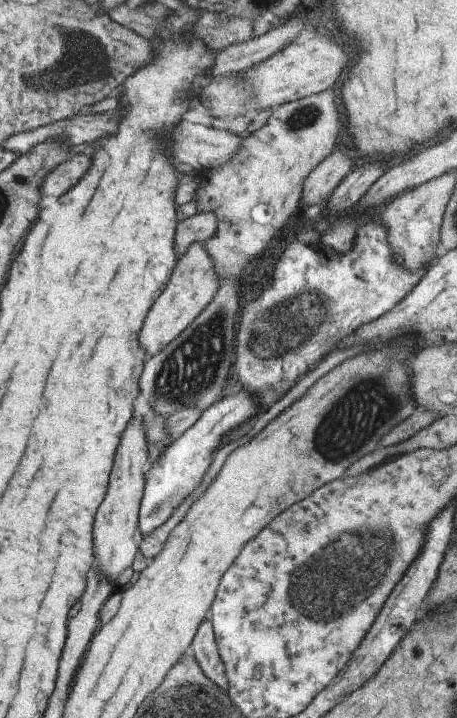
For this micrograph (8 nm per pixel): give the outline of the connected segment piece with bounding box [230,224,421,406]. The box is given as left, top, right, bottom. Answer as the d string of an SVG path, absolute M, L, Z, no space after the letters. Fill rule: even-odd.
M381 224L361 226L351 252L327 252L321 248L321 243L311 246L295 240L279 257L272 258L271 263L274 264L271 284L261 291L255 302L246 305L240 312L240 321L235 328L236 357L230 369L230 373L241 380L243 388L259 392L261 404L265 406L273 404L275 398L287 390L289 382L313 368L323 352L337 344L343 336L389 312L421 276L421 272L405 272L393 264L387 248L387 234Z

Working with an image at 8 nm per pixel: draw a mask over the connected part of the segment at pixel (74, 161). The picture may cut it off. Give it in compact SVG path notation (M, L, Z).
M79 154L79 156L69 158L61 166L57 166L51 174L45 176L45 180L41 184L43 196L55 202L55 198L65 194L81 178L81 174L85 174L89 170L89 164L91 164L91 156Z

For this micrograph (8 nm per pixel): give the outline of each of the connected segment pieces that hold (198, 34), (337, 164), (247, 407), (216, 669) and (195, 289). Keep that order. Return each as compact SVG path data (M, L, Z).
M203 10L189 33L189 40L191 38L201 40L202 44L214 53L231 43L245 44L250 39L252 23L243 18L229 18L228 21L225 21L226 24L218 27L218 23L223 23L219 21L218 15L218 11L206 12Z
M341 150L331 152L311 174L303 179L301 187L301 204L303 206L315 206L333 192L333 188L339 184L339 180L349 172L351 162L343 156Z
M243 390L235 392L233 396L221 398L213 406L202 410L193 426L190 426L180 437L174 438L151 462L144 473L144 491L138 508L136 528L138 540L159 528L172 515L172 511L195 492L205 470L211 464L219 440L227 436L229 430L235 430L235 426L249 420L259 410L255 402L257 400L253 400L253 394L247 394Z
M209 615L205 617L197 627L190 647L191 652L193 652L192 656L195 657L196 664L198 668L202 670L202 673L211 680L213 684L216 684L220 689L227 692L228 684L218 650L216 649L216 642L214 641Z
M191 244L191 248L177 260L173 268L173 276L169 278L163 292L153 302L147 318L143 320L139 332L139 346L145 354L153 356L163 346L167 346L176 336L194 321L194 318L209 304L218 287L218 278L212 265L212 259L203 252L199 244Z

